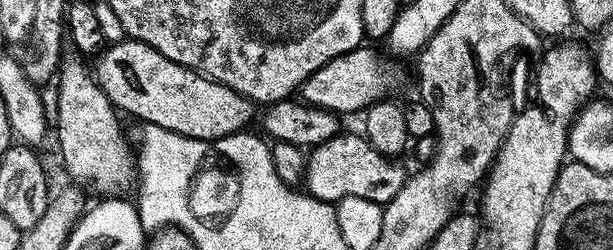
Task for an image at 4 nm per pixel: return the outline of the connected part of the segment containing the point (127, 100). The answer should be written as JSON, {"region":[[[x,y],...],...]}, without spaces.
{"region":[[[121,38],[121,43],[105,46],[99,55],[95,56],[94,74],[102,93],[110,97],[110,101],[116,107],[117,112],[125,116],[133,115],[140,119],[141,124],[153,123],[162,129],[181,134],[182,137],[214,140],[230,137],[231,134],[243,132],[252,118],[257,118],[258,107],[251,99],[247,99],[242,93],[230,89],[224,83],[216,79],[210,79],[201,75],[199,71],[192,71],[189,67],[178,65],[170,61],[170,57],[162,57],[158,49],[154,49],[145,43],[139,43],[137,39]]]}

